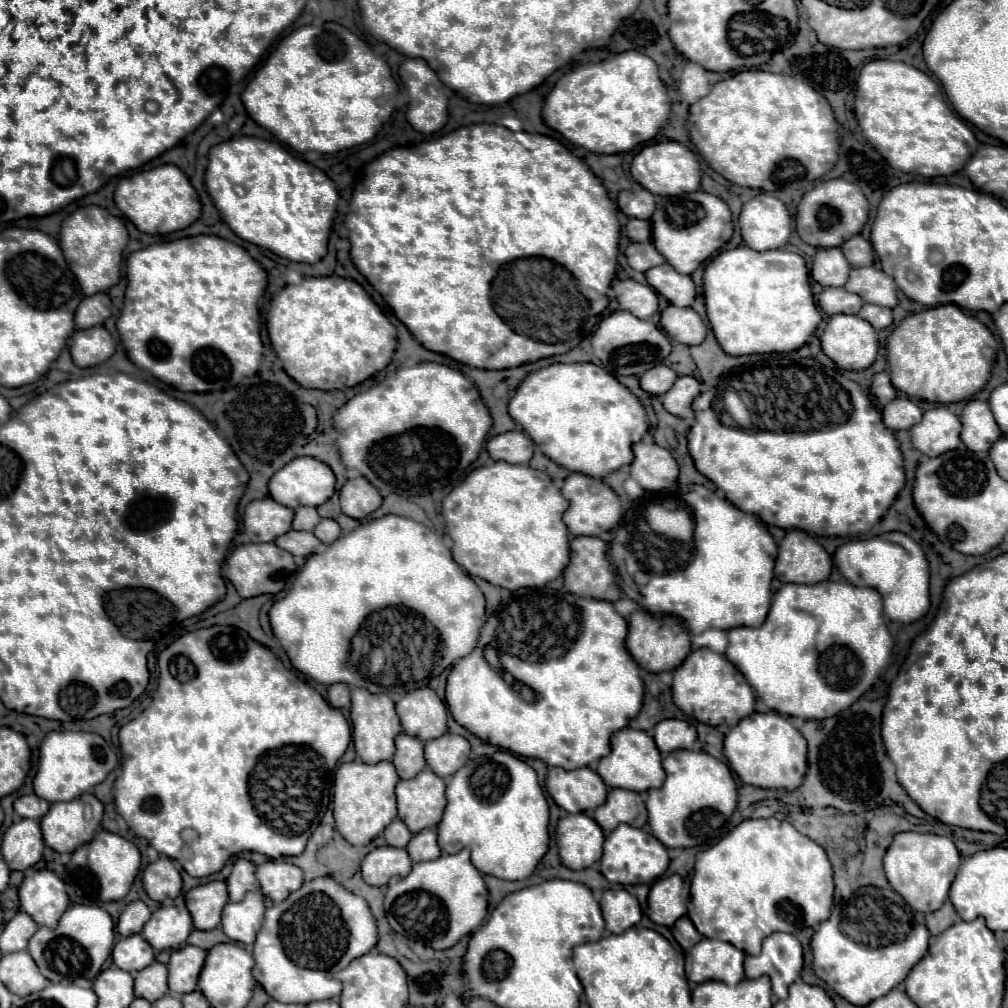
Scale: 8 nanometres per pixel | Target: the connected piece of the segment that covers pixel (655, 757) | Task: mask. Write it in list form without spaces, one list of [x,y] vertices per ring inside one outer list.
[[[622,729],[612,735],[612,753],[600,759],[598,775],[604,779],[608,787],[622,787],[628,791],[648,791],[652,787],[662,787],[664,771],[662,757],[658,747],[654,747],[654,739],[646,731],[638,729]]]

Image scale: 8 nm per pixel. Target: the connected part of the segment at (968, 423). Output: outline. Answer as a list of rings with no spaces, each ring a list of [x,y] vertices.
[[[968,401],[962,415],[962,443],[978,453],[988,451],[994,441],[1000,437],[1000,427],[994,421],[990,405],[986,401]]]

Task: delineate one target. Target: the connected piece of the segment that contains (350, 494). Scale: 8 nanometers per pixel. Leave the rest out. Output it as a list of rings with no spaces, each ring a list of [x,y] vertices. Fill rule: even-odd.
[[[356,477],[340,489],[340,505],[346,515],[364,519],[382,505],[382,495],[366,477]]]

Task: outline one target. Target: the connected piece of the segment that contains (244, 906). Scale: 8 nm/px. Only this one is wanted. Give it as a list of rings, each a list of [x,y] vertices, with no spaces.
[[[250,891],[238,903],[226,903],[222,911],[222,931],[232,939],[244,945],[252,945],[256,933],[264,919],[264,895],[260,891]]]

